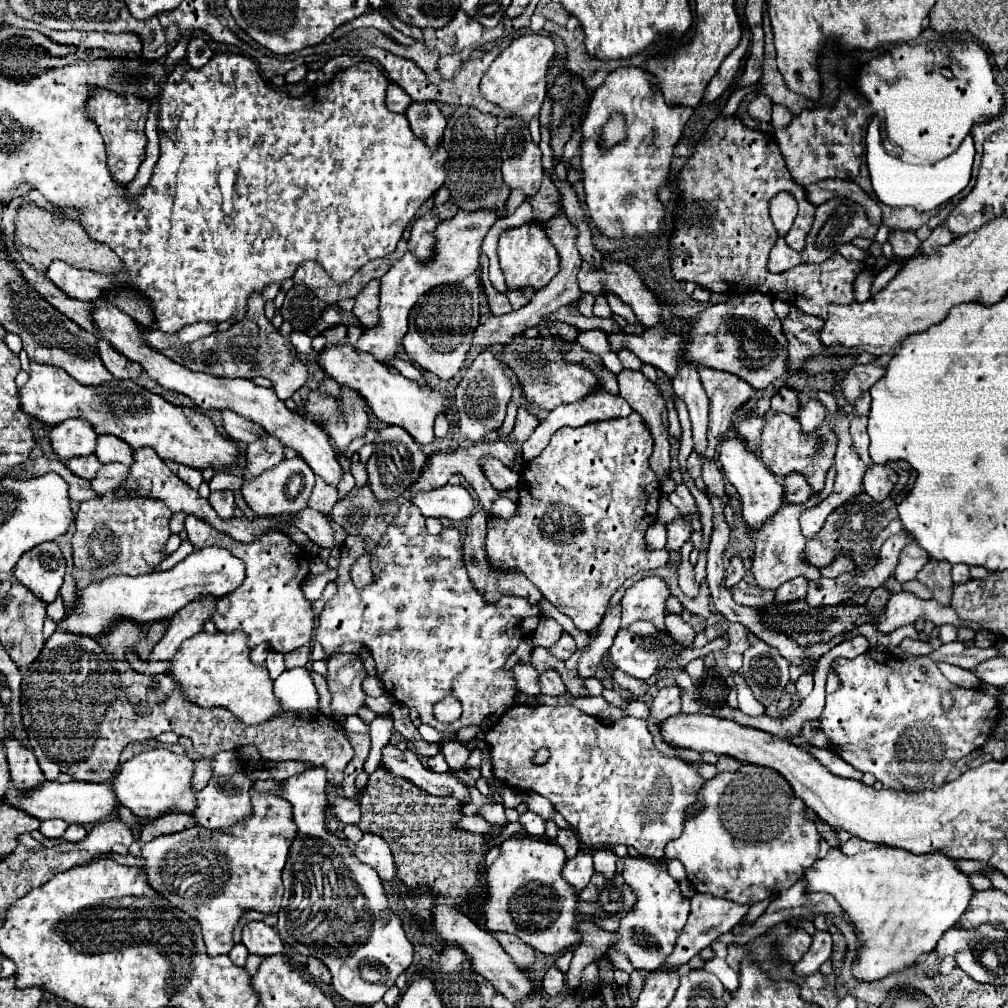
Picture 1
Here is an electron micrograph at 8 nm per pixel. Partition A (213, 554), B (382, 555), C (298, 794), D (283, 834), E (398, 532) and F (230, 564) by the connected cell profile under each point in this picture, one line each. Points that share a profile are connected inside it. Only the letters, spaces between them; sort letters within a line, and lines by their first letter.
A F
B E
C
D

